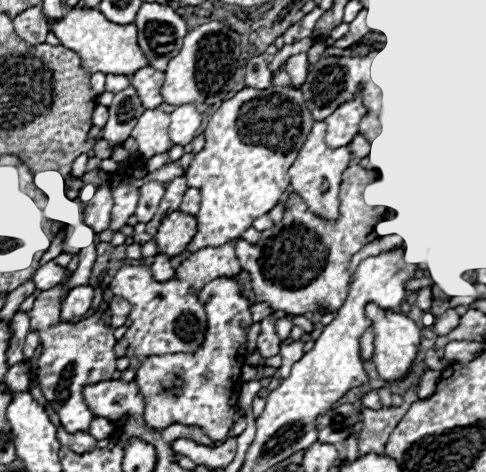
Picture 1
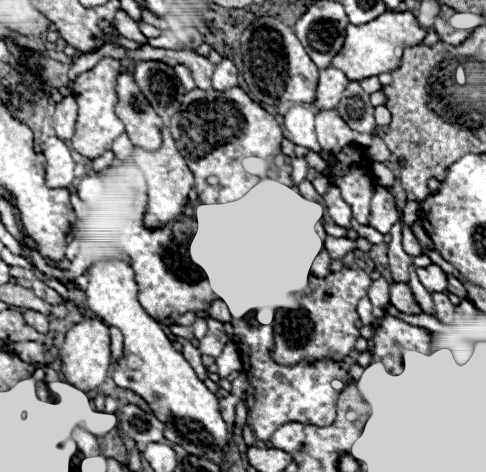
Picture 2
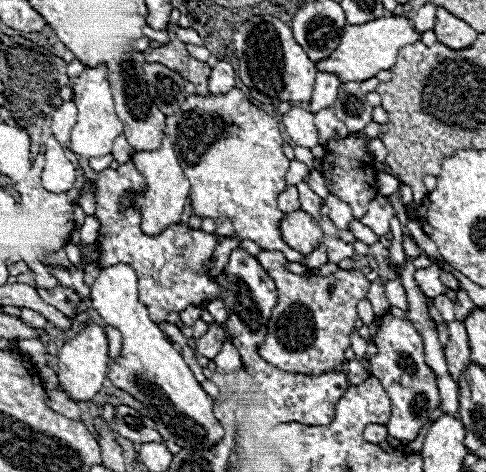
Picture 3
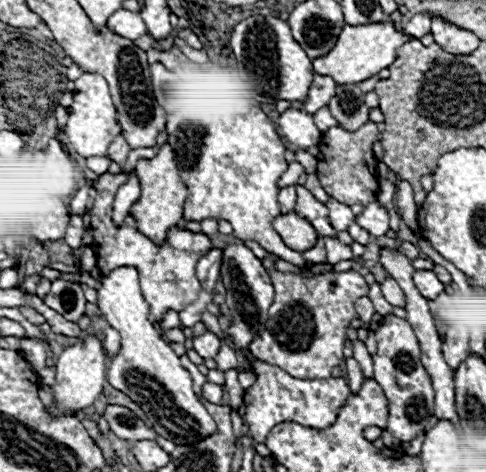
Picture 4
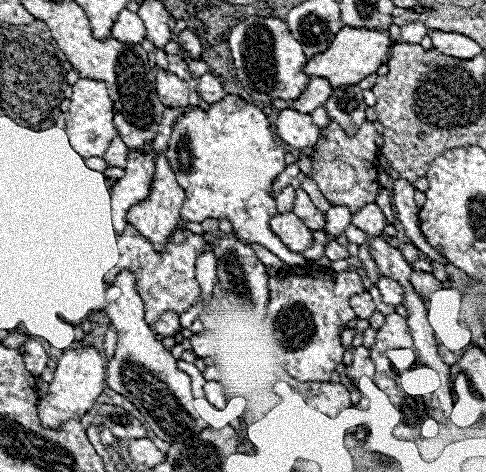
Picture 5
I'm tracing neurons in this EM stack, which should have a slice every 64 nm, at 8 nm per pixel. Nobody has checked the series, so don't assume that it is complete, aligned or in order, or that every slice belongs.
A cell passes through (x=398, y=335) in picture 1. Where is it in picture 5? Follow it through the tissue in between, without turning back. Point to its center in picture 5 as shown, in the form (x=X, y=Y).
(x=80, y=375)

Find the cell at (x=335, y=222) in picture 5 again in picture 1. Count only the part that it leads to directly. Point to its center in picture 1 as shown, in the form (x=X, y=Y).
(x=149, y=195)

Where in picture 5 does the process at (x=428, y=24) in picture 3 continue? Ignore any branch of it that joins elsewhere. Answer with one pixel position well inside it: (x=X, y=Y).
(x=413, y=32)

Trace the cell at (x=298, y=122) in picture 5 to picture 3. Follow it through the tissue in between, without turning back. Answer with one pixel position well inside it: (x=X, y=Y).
(x=299, y=124)

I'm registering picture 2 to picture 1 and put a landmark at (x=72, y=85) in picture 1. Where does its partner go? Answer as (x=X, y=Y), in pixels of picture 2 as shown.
(x=413, y=85)

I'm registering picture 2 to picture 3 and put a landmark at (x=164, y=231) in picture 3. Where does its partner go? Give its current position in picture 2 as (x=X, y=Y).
(x=164, y=231)

